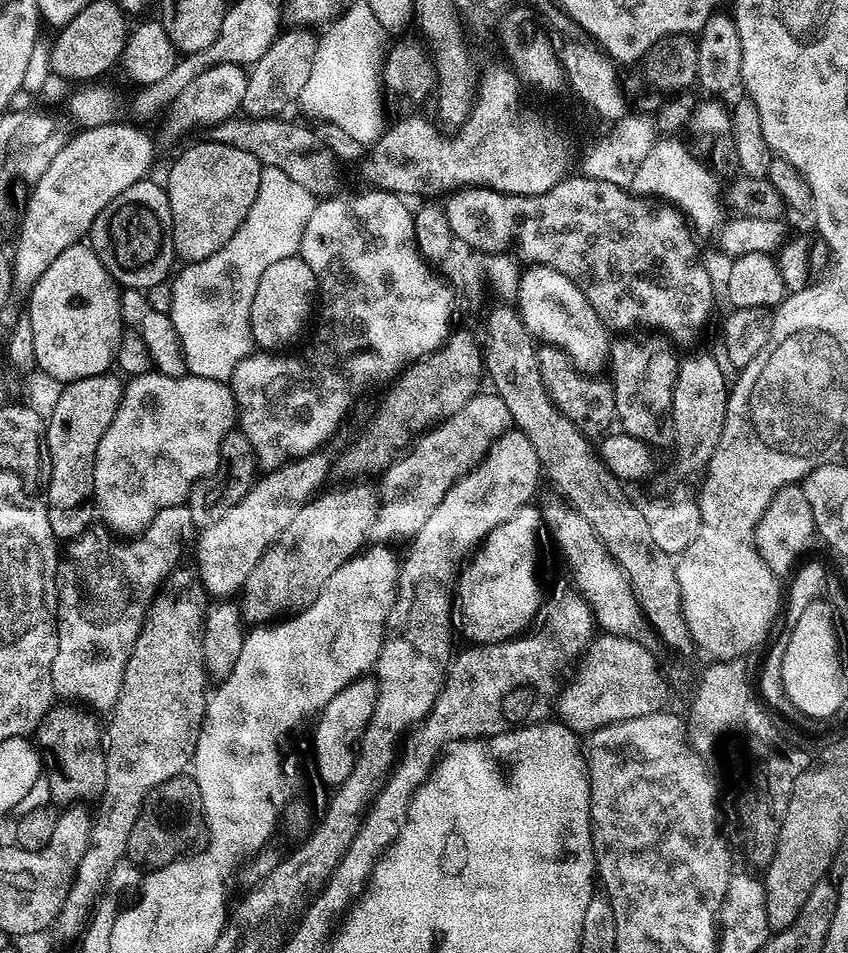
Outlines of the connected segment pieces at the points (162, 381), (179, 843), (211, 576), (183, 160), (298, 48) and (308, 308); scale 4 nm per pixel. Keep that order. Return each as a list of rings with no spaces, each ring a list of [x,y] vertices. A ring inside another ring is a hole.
[[[159,370],[131,377],[124,384],[122,402],[114,414],[114,422],[110,422],[106,434],[102,434],[98,442],[94,503],[99,519],[113,533],[124,538],[136,538],[145,532],[159,512],[185,503],[192,487],[216,469],[222,438],[233,431],[237,420],[236,400],[225,381],[191,374],[168,376]]]
[[[188,774],[175,776],[164,784],[154,786],[144,800],[134,822],[134,830],[130,830],[127,859],[141,864],[144,870],[161,868],[201,851],[205,847],[207,834],[198,782]]]
[[[324,454],[290,460],[280,468],[265,471],[238,506],[230,506],[214,526],[203,529],[195,537],[194,545],[195,571],[205,593],[209,597],[220,596],[216,598],[232,598],[235,592],[237,595],[246,578],[250,578],[250,570],[258,566],[264,551],[279,538],[286,526],[290,526],[290,522],[294,522],[298,510],[302,510],[325,487],[324,479],[329,479],[329,476],[330,460]]]
[[[211,138],[205,144],[192,144],[172,164],[168,172],[166,191],[172,215],[172,241],[176,256],[184,264],[197,264],[210,258],[230,238],[234,238],[234,230],[242,226],[246,214],[250,214],[250,206],[254,206],[254,198],[258,198],[258,182],[260,181],[261,164],[254,154],[246,150],[238,150],[238,146],[216,144]]]
[[[291,27],[290,32],[281,31],[276,40],[266,50],[262,57],[258,58],[255,64],[251,65],[248,72],[248,81],[246,82],[246,94],[242,98],[240,107],[245,117],[254,120],[267,120],[269,118],[279,117],[288,107],[295,105],[302,94],[302,86],[306,86],[306,78],[310,78],[310,66],[316,53],[317,37],[311,31]]]
[[[300,255],[278,258],[262,278],[258,278],[258,290],[254,290],[254,302],[250,302],[250,330],[252,342],[260,350],[284,350],[288,343],[304,328],[314,312],[317,299],[316,275]]]

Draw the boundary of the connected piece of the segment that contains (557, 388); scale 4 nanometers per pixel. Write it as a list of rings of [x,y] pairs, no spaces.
[[[540,346],[536,349],[538,370],[542,374],[542,382],[558,410],[574,422],[574,426],[586,437],[600,438],[613,427],[616,420],[616,403],[612,393],[612,385],[607,379],[593,378],[580,372],[572,365],[572,359],[561,348]]]

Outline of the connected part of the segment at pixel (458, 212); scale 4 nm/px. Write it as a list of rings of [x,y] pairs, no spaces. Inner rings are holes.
[[[583,174],[569,175],[567,178],[560,180],[552,189],[546,190],[545,193],[537,196],[512,196],[494,189],[466,187],[452,192],[444,201],[442,204],[444,217],[450,226],[453,237],[459,243],[461,240],[462,243],[469,244],[469,249],[482,253],[504,254],[508,252],[506,251],[507,248],[513,248],[516,251],[517,258],[525,260],[523,262],[525,265],[535,266],[541,264],[566,274],[566,278],[573,280],[582,290],[582,294],[586,294],[586,298],[594,306],[598,318],[605,328],[609,330],[617,328],[620,331],[617,333],[632,334],[635,333],[632,332],[635,328],[653,328],[656,331],[653,333],[663,334],[669,341],[675,342],[677,340],[680,344],[692,344],[703,334],[704,327],[707,326],[708,319],[712,316],[712,308],[717,307],[710,277],[704,269],[702,252],[696,249],[697,237],[694,235],[684,212],[674,203],[665,202],[660,198],[635,195],[627,187],[612,185],[606,181],[592,180]]]

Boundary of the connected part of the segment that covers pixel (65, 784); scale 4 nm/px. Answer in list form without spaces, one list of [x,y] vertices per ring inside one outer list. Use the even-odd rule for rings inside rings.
[[[59,706],[49,708],[48,712],[44,716],[43,722],[34,733],[35,743],[38,745],[39,751],[42,753],[42,768],[46,773],[46,784],[48,780],[48,792],[50,795],[52,795],[53,802],[56,804],[62,804],[61,806],[79,805],[81,802],[86,802],[84,800],[95,801],[98,797],[100,797],[100,795],[102,795],[104,792],[104,787],[106,786],[106,762],[104,761],[104,746],[102,743],[102,724],[99,724],[98,721],[94,720],[90,716],[92,715],[91,713],[85,712],[83,709],[74,706],[60,707],[64,708],[59,708]]]

